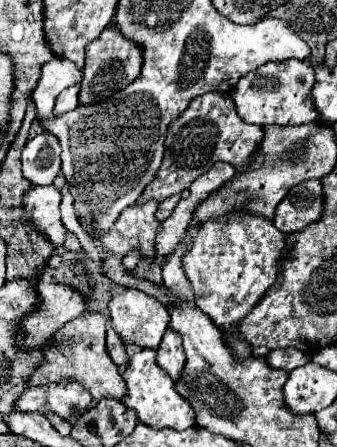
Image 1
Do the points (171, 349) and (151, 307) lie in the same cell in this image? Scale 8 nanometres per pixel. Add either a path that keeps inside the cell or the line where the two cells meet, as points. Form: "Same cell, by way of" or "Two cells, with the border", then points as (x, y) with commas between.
Two cells, with the border (156, 349), (159, 347), (159, 344), (161, 343), (161, 340), (163, 339), (163, 336), (165, 335), (165, 332), (168, 329)

